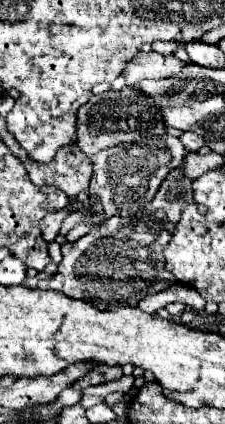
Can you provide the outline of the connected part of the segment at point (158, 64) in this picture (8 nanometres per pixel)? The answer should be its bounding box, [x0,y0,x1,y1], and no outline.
[124,52,190,86]

